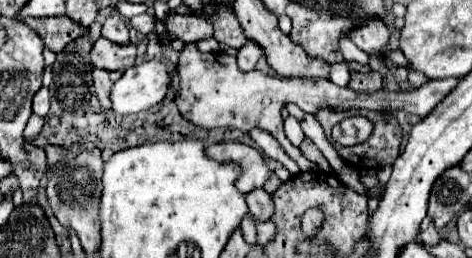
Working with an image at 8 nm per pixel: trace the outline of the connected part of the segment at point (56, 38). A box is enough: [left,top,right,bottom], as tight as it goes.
[25,17,85,53]

